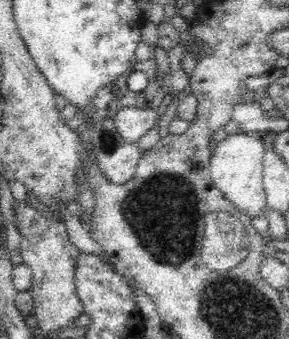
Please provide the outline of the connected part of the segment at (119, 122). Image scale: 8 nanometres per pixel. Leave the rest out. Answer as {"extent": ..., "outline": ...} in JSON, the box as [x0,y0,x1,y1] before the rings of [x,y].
{"extent":[112,107,158,144],"outline":[[[124,107],[116,112],[112,120],[123,140],[137,144],[155,126],[158,118],[158,108],[155,107]]]}

